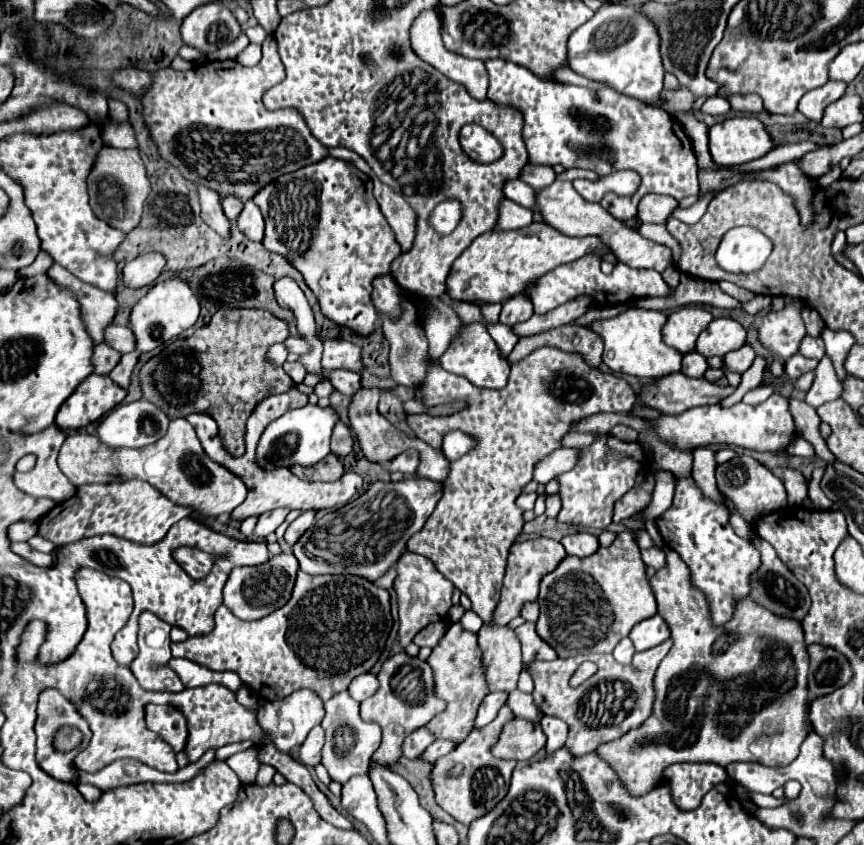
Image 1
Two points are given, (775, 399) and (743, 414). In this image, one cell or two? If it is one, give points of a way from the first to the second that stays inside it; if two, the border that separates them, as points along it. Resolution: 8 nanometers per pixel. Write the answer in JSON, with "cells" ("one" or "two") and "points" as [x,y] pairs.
{"cells":"one","points":[[743,422]]}

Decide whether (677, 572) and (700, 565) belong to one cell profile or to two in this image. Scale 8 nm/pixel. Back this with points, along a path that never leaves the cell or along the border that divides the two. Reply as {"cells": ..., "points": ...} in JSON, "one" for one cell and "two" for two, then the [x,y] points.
{"cells":"two","points":[[663,547],[670,547],[681,556],[681,559],[690,569],[692,584],[698,587],[698,590],[705,593],[710,604]]}

